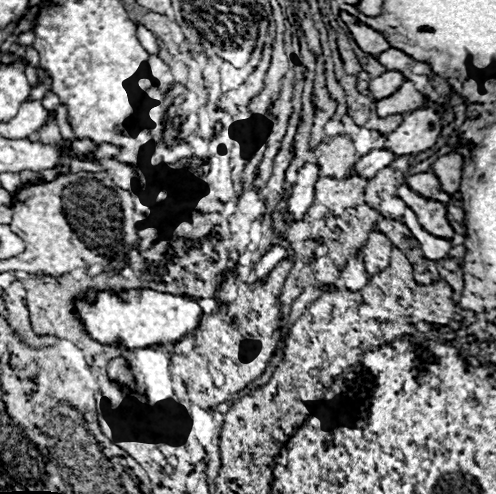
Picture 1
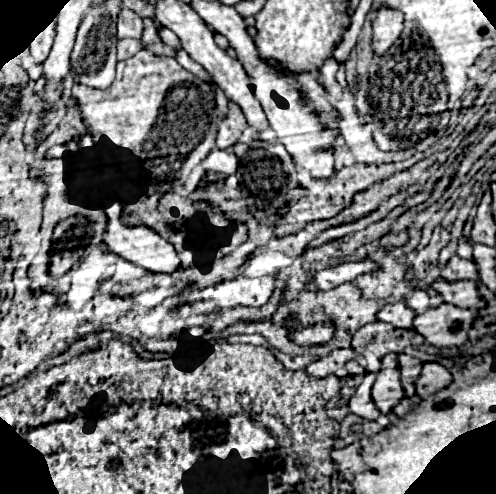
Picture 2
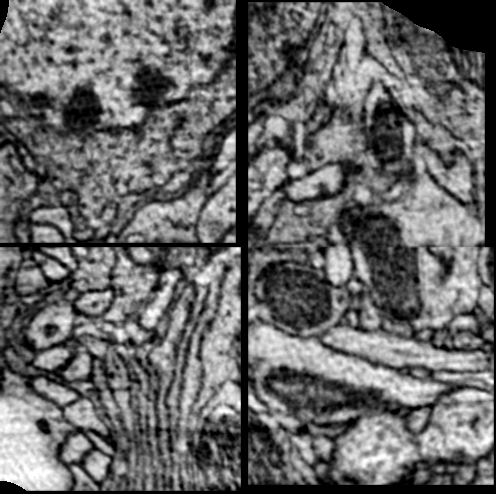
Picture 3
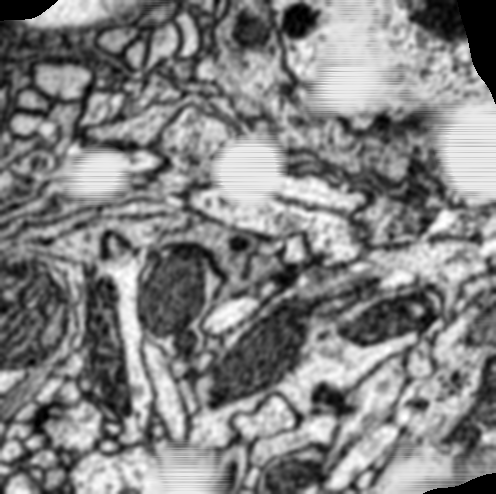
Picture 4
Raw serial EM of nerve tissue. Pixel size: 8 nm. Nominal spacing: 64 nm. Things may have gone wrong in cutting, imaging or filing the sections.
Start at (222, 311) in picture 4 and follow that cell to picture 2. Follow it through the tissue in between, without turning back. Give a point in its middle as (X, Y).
(223, 163)

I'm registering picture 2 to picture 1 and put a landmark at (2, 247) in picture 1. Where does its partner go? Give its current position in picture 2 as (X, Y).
(94, 65)

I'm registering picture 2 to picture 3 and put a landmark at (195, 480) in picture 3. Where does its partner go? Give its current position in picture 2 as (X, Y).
(455, 123)

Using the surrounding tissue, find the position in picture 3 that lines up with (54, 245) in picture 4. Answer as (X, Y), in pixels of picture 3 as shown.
(194, 387)

